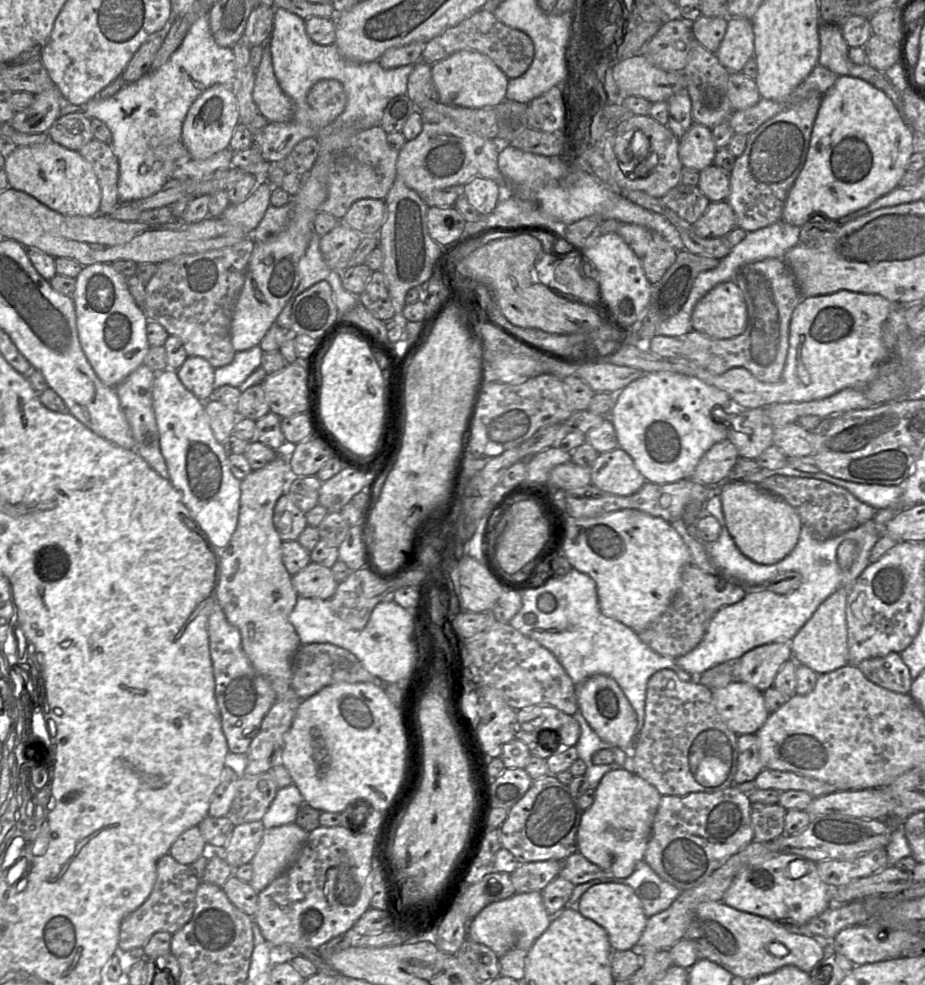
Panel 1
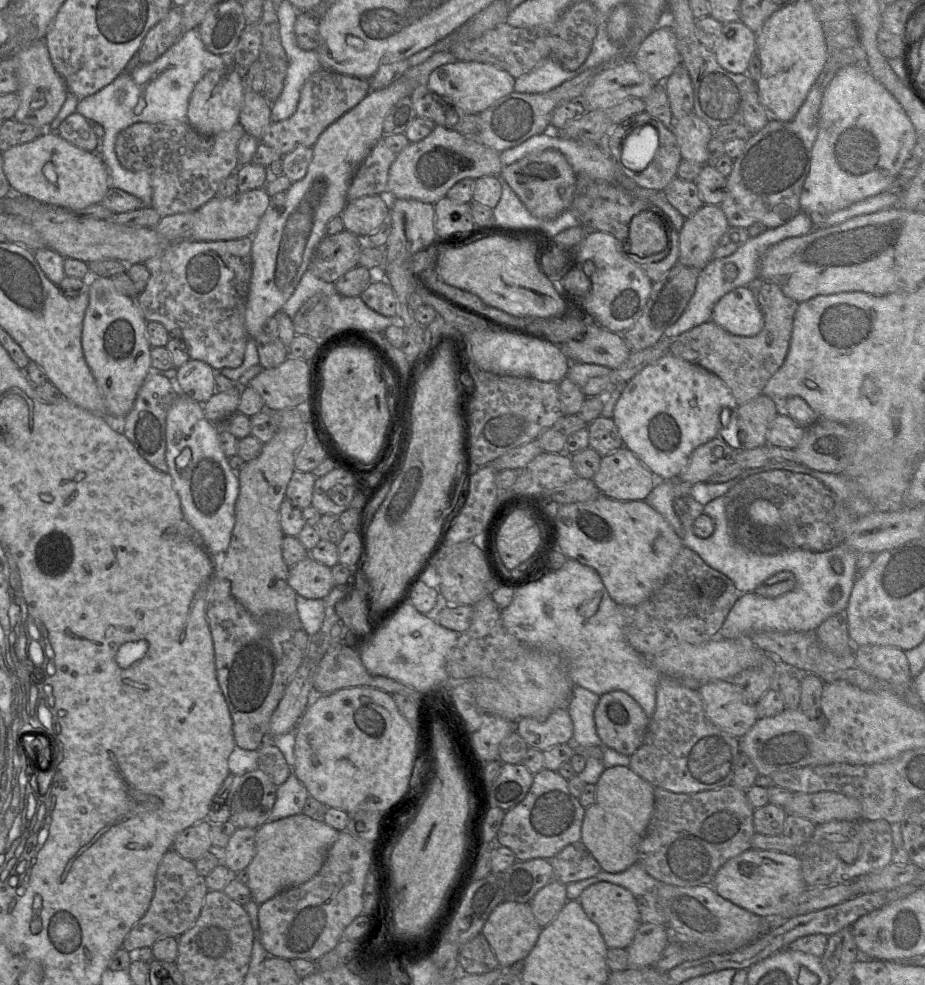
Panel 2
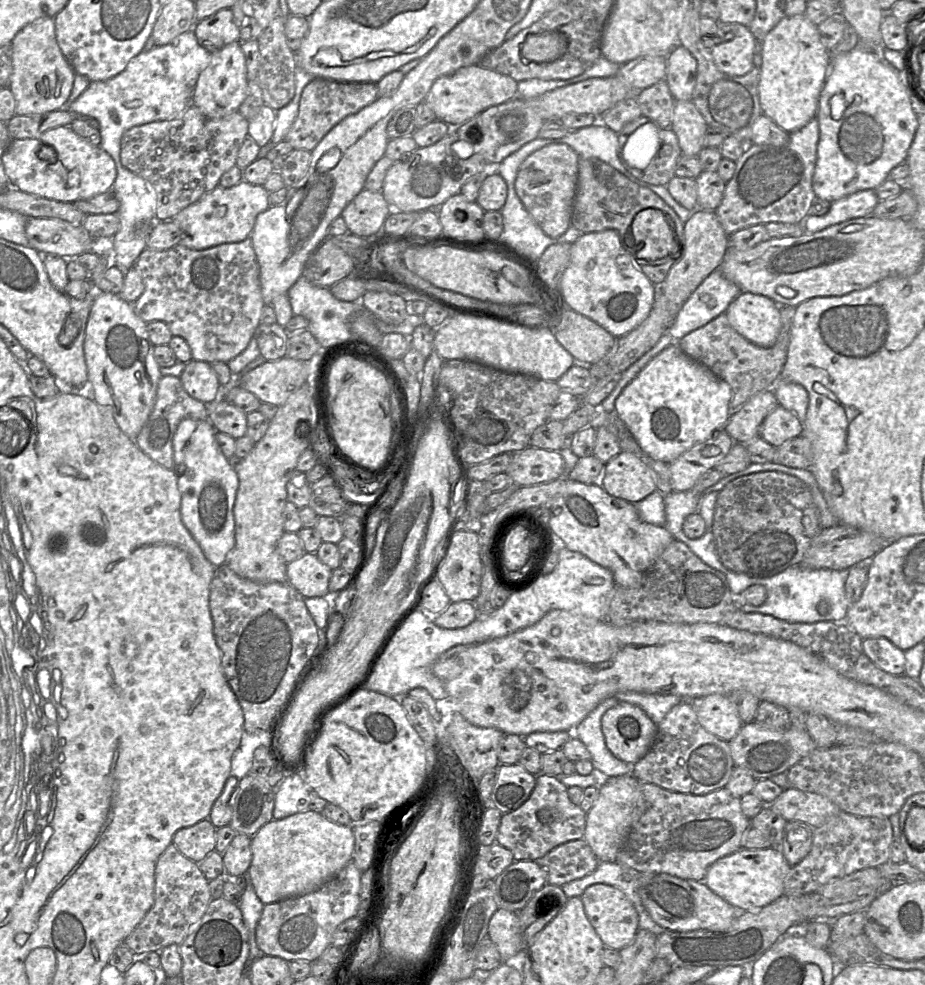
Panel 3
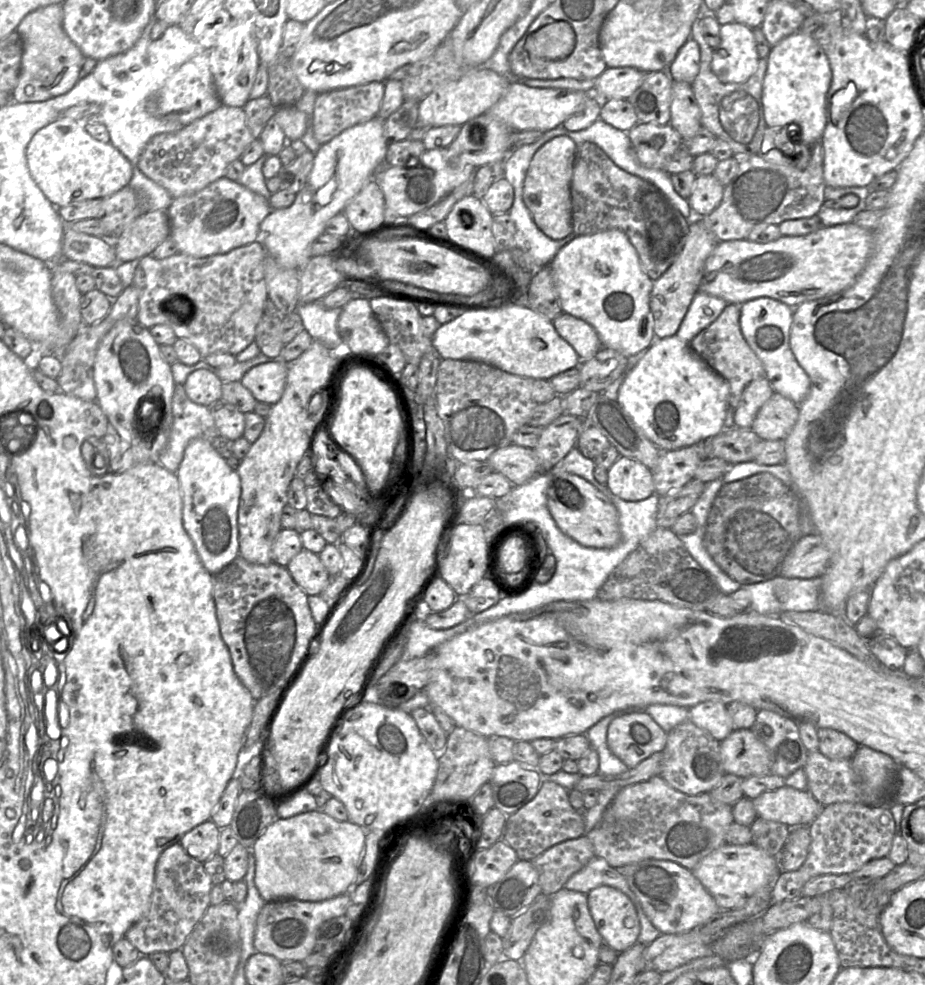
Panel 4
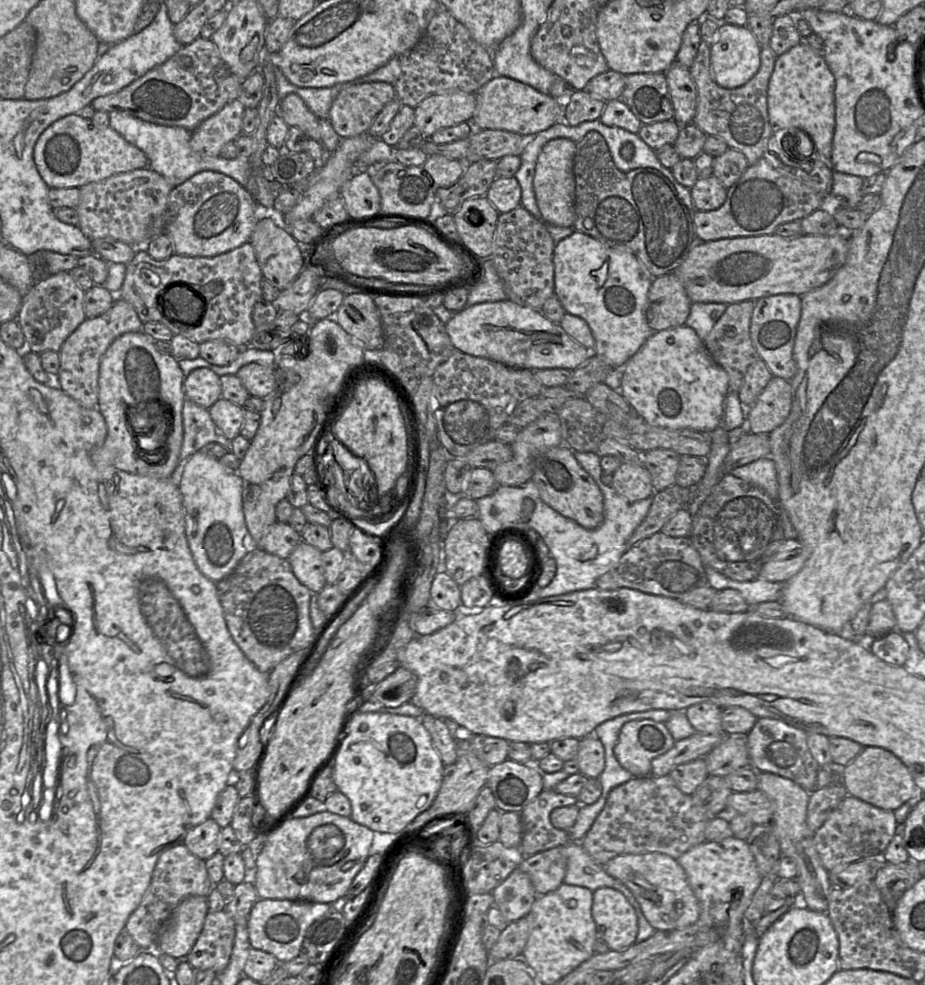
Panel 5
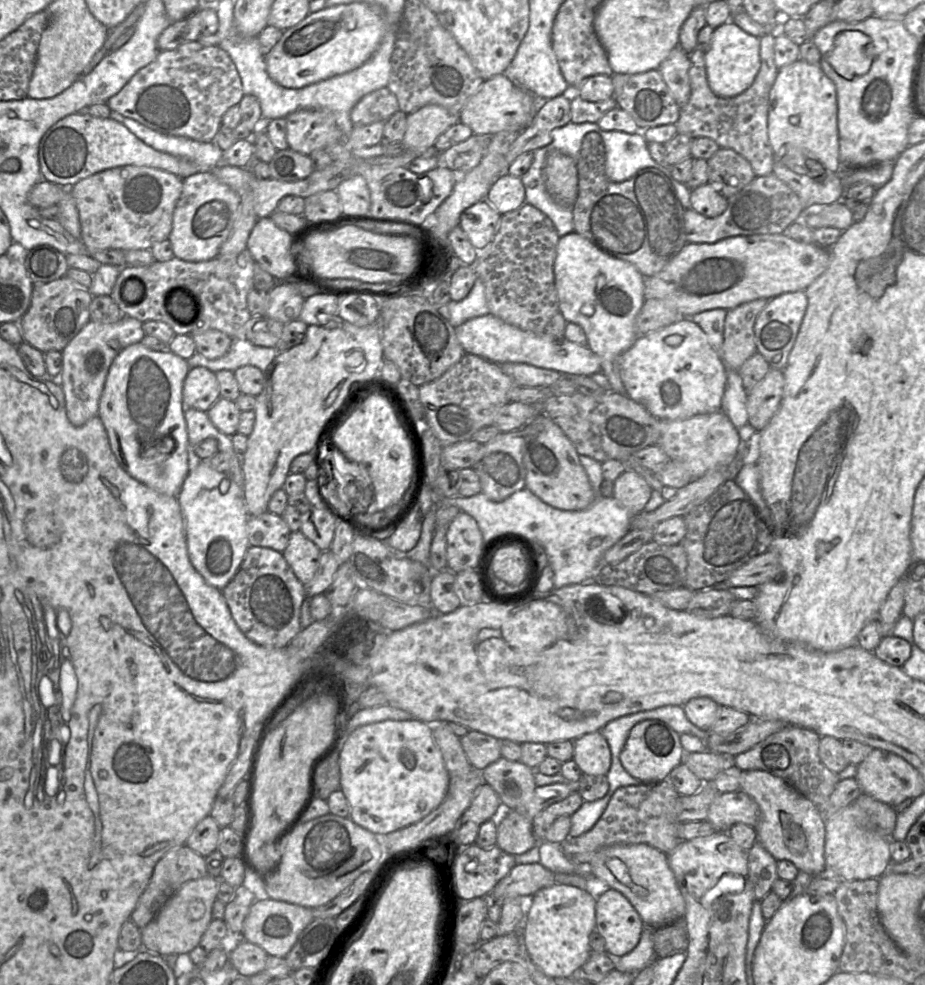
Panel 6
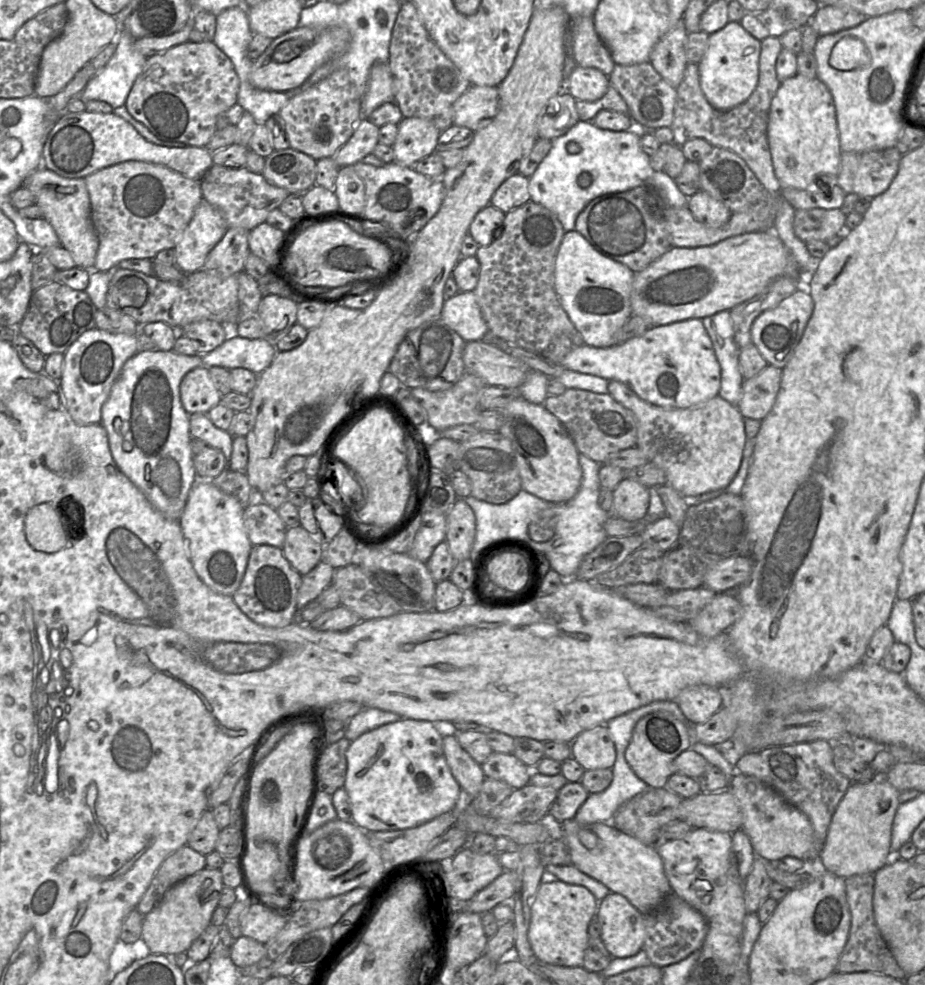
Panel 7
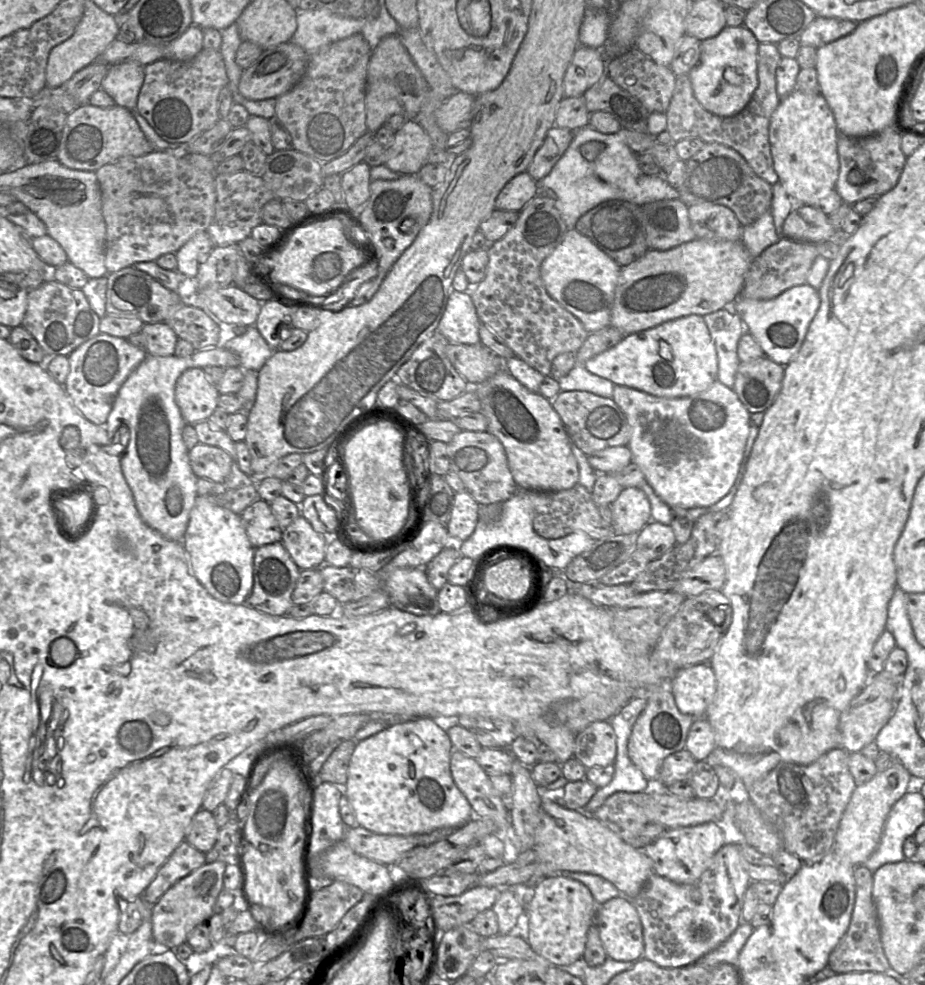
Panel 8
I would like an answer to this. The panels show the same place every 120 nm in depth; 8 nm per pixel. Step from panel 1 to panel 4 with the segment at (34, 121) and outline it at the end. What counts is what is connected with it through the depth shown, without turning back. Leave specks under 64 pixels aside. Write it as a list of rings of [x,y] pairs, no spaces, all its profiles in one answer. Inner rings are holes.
[[[51,4],[27,14],[16,28],[22,43],[23,54],[18,83],[11,93],[11,100],[18,103],[43,102],[68,93],[80,80],[79,74],[85,57],[63,29],[63,6]]]

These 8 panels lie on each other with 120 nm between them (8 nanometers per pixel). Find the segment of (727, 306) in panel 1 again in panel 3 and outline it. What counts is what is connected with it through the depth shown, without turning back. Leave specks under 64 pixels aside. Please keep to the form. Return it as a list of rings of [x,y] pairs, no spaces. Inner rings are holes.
[[[740,292],[725,312],[741,336],[760,347],[771,347],[782,329],[780,306],[770,298]]]

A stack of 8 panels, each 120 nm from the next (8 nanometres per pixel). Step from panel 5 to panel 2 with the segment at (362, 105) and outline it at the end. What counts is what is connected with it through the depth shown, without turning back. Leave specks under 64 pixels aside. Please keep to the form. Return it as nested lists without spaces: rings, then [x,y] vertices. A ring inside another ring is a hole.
[[[321,69],[302,86],[296,112],[286,120],[271,122],[259,143],[273,148],[281,156],[298,146],[312,147],[327,127],[358,105],[370,91],[370,83],[366,79]]]

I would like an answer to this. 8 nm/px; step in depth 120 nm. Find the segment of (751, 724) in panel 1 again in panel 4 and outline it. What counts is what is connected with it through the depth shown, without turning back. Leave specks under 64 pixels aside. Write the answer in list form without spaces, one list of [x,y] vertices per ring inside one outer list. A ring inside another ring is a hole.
[[[706,701],[693,706],[688,719],[719,742],[734,731],[727,705],[720,702]]]

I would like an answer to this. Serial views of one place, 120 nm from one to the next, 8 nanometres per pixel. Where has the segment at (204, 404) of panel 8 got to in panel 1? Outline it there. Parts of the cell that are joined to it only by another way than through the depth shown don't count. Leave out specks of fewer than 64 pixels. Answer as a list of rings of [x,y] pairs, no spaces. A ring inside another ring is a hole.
[[[187,357],[176,373],[183,386],[200,401],[212,398],[214,368],[204,358]]]

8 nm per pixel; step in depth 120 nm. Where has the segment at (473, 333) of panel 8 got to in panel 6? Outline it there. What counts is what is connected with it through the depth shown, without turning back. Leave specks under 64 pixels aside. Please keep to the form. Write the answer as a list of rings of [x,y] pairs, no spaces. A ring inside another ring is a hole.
[[[480,278],[474,282],[470,293],[461,301],[448,302],[449,322],[457,327],[469,319],[490,313],[485,295],[485,287]]]

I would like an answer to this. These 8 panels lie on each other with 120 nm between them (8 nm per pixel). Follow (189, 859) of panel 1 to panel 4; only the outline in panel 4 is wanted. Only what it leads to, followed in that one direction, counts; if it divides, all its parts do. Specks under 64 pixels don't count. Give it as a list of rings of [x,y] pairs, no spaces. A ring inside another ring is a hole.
[[[209,819],[186,832],[179,844],[187,854],[203,863],[217,852],[219,833],[220,828]]]

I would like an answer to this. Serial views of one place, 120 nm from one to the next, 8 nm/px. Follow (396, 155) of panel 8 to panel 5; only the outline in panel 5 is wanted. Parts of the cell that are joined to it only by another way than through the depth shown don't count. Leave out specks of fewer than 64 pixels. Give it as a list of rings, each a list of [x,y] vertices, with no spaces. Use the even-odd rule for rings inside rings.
[[[452,92],[426,97],[414,109],[414,126],[425,138],[443,128],[471,122],[476,108],[476,94]]]

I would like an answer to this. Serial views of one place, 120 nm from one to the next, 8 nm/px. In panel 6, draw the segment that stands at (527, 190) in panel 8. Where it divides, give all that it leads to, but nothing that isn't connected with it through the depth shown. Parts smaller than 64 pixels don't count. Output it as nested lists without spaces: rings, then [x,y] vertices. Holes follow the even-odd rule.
[[[504,174],[491,186],[486,200],[502,215],[521,207],[525,187],[520,177]]]

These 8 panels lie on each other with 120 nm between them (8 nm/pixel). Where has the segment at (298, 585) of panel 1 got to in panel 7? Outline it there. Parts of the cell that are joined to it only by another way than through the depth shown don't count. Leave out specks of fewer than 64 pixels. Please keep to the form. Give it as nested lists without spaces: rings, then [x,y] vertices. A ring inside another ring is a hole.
[[[300,525],[286,529],[281,549],[292,568],[301,576],[308,574],[323,559],[323,546]]]

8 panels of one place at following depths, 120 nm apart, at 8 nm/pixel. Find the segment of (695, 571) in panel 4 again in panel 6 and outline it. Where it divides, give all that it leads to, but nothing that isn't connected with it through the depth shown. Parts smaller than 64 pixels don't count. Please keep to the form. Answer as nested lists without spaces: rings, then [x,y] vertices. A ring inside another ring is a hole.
[[[651,540],[621,562],[604,565],[594,577],[593,582],[601,586],[620,586],[652,595],[684,587],[687,566],[686,552],[681,544],[665,545]]]

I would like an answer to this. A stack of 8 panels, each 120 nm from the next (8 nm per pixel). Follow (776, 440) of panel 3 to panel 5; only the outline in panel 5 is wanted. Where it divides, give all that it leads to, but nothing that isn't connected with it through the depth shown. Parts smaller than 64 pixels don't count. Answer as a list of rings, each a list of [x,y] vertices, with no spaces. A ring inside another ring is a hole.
[[[773,376],[755,403],[746,408],[747,432],[768,435],[786,420],[791,406],[790,382]]]

